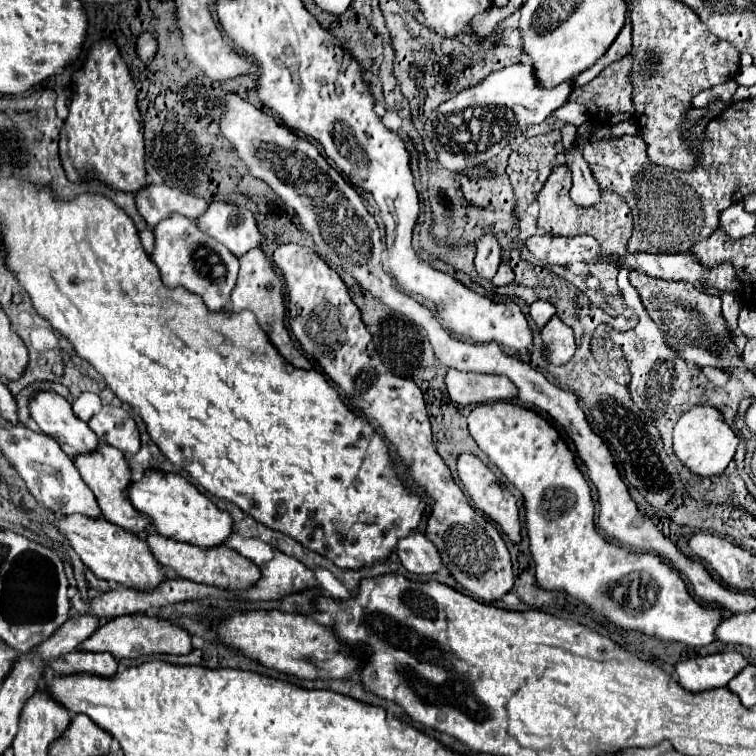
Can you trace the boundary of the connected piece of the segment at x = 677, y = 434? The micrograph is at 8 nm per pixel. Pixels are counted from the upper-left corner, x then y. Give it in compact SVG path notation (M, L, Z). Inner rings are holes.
M702 405L702 407L692 407L686 415L678 419L674 425L674 453L676 457L696 475L700 477L714 477L722 475L728 463L732 461L734 453L738 447L738 437L730 429L730 425L724 423L722 415L718 409Z

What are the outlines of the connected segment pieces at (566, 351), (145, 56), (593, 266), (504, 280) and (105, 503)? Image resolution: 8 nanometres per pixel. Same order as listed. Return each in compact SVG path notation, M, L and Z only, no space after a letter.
M552 317L546 323L540 337L542 337L542 343L544 343L544 353L546 353L550 363L566 365L574 357L574 351L576 351L574 333L558 317Z
M144 33L138 37L138 57L144 61L144 63L150 63L150 59L154 57L156 53L156 39L150 35L150 33Z
M588 263L588 271L590 275L596 275L600 279L600 285L602 289L608 293L608 295L622 295L618 283L616 283L616 277L618 277L618 265L610 265L610 263Z
M502 263L500 269L498 269L498 273L494 275L492 283L494 283L496 287L504 287L504 285L510 285L512 281L514 281L514 271L512 271L506 263Z
M102 443L96 449L74 457L74 465L80 471L84 483L92 489L92 493L94 493L100 509L102 509L104 519L108 519L108 521L112 521L112 523L116 523L122 529L132 531L132 533L140 533L148 527L148 519L144 515L140 515L138 511L134 511L132 505L124 497L124 487L126 487L128 481L132 481L132 475L130 475L130 467L128 467L122 451Z

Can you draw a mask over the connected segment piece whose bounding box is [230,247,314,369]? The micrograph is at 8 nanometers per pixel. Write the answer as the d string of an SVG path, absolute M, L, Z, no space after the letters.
M250 249L248 253L244 253L240 257L240 273L238 273L238 281L236 287L230 295L232 301L232 311L242 311L248 309L256 315L260 327L264 329L264 333L268 335L268 339L276 345L278 353L288 359L294 367L302 367L302 369L312 369L312 361L294 345L294 341L290 339L290 333L284 329L284 315L286 315L286 307L284 307L284 291L282 291L282 281L278 279L274 267L268 263L266 255L262 253L262 249Z

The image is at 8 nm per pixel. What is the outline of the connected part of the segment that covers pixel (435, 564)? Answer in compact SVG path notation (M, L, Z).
M410 533L408 537L402 537L398 541L396 553L404 569L410 573L428 575L436 573L442 567L436 547L424 537L424 533Z

